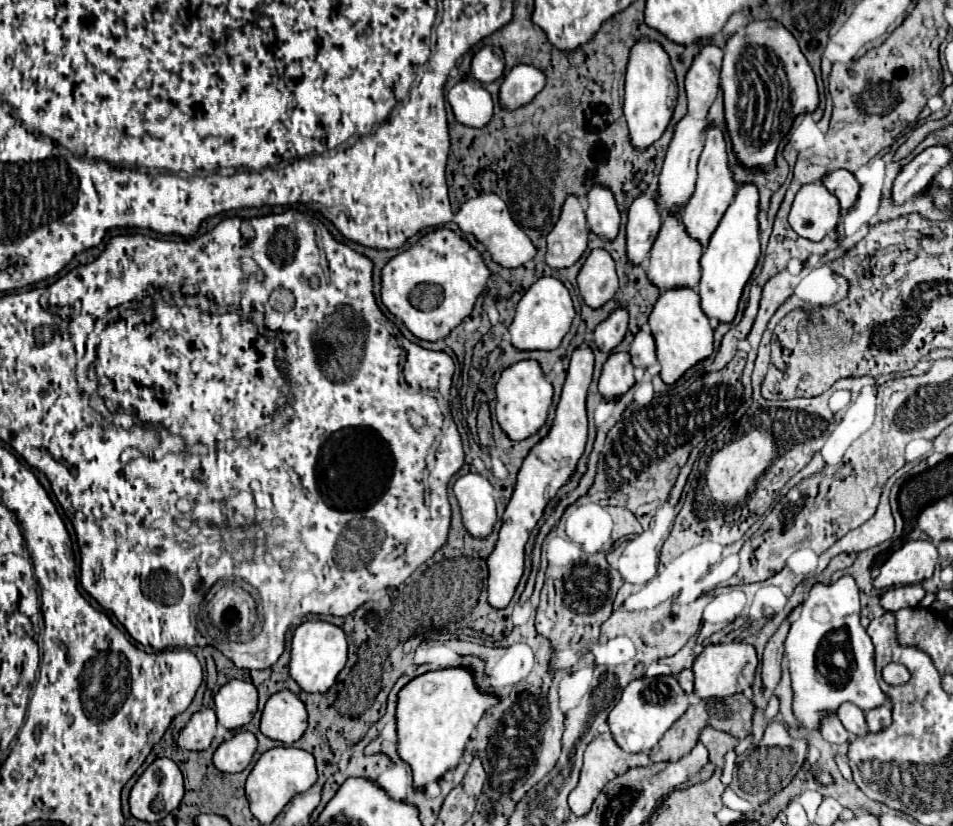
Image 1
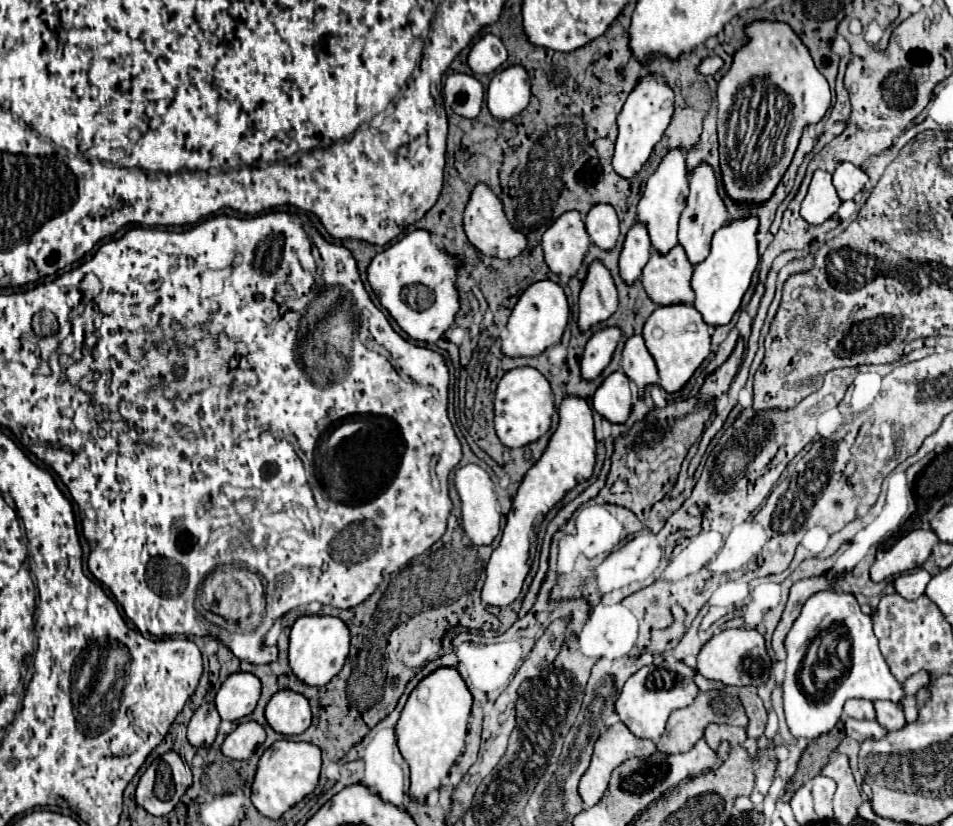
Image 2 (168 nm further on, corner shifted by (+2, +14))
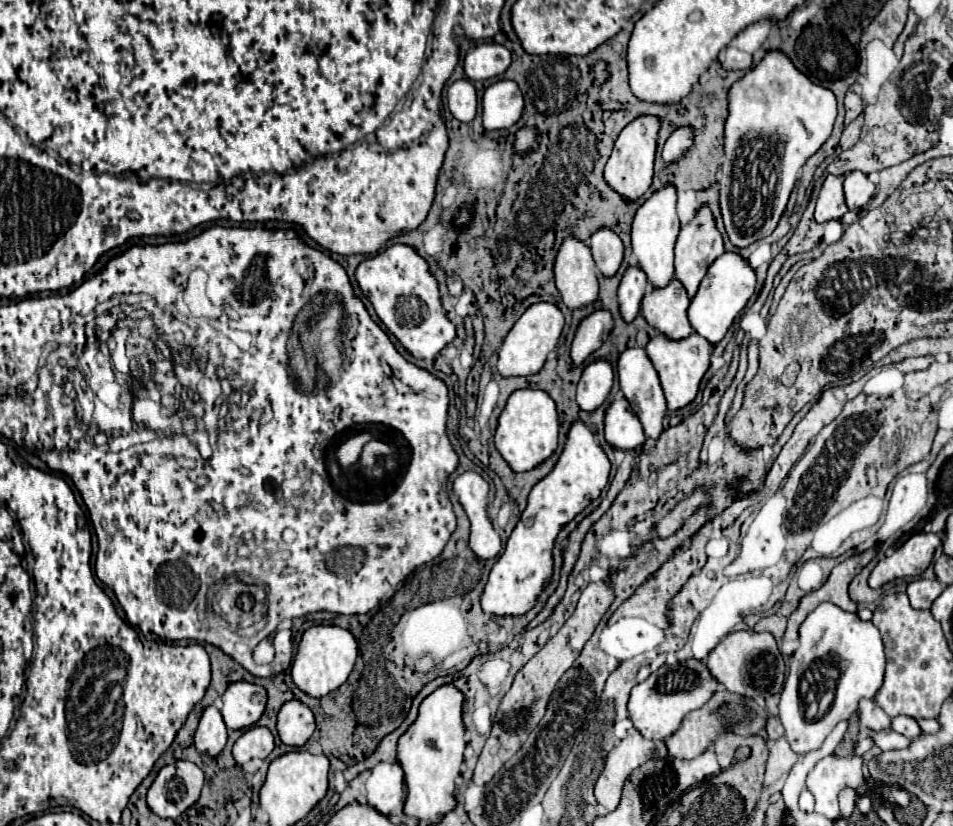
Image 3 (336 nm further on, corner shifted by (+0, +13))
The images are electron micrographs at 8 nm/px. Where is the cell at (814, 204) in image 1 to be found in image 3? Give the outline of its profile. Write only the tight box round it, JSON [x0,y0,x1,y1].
[815,175,847,223]

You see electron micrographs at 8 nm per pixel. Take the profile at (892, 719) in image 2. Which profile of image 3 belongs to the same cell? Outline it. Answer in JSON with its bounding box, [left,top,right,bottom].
[891,717,921,739]

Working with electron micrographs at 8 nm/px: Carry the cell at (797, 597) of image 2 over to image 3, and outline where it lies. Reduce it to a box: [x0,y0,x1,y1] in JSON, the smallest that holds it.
[783,547,877,641]

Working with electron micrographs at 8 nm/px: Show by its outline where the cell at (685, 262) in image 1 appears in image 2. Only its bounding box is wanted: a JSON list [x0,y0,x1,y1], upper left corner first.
[641,246,693,306]

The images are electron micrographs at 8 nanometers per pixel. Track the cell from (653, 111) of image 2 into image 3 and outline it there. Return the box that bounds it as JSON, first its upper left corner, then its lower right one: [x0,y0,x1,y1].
[605,115,659,199]

